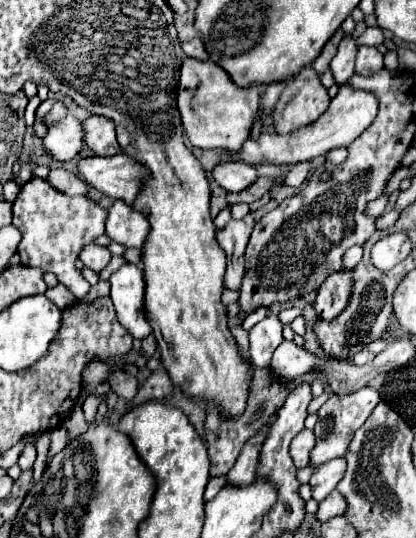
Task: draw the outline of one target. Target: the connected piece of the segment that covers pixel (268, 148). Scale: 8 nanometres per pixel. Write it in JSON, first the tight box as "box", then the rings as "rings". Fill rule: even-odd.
{"box":[223,84,377,164],"rings":[[[347,84],[341,86],[339,94],[331,100],[329,108],[305,128],[297,128],[285,136],[277,132],[261,132],[257,138],[249,138],[241,152],[225,152],[223,162],[237,162],[239,158],[247,164],[299,164],[309,158],[323,156],[327,150],[349,146],[377,116],[377,98],[371,92],[351,90]]]}

